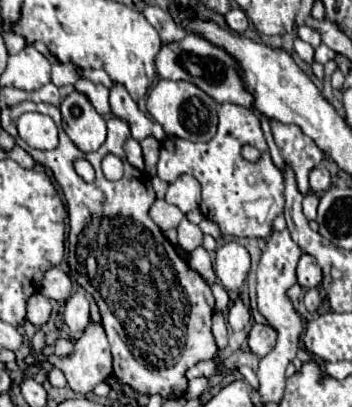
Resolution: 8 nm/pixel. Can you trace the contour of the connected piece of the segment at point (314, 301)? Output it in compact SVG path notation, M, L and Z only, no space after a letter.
M309 289L309 291L305 293L305 297L303 297L303 305L305 305L305 309L307 309L309 313L317 313L317 309L319 309L319 305L321 305L321 295L319 295L319 291L317 291L317 289Z

